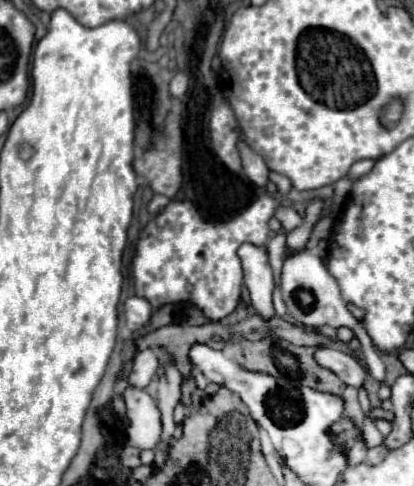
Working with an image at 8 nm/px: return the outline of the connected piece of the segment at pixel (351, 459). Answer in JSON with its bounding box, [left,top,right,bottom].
[346,439,366,465]

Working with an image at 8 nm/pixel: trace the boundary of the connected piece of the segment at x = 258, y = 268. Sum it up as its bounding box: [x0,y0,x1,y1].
[238,243,274,321]

